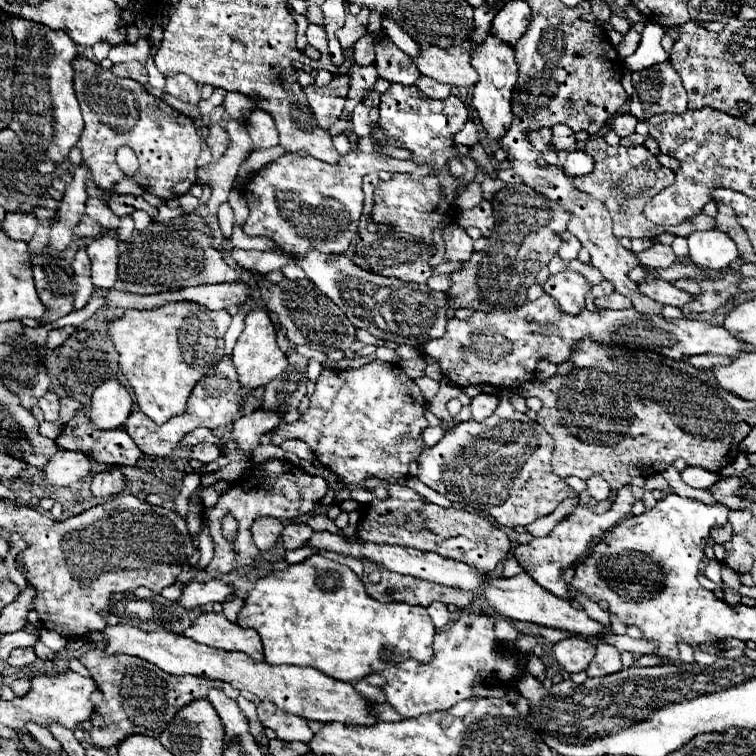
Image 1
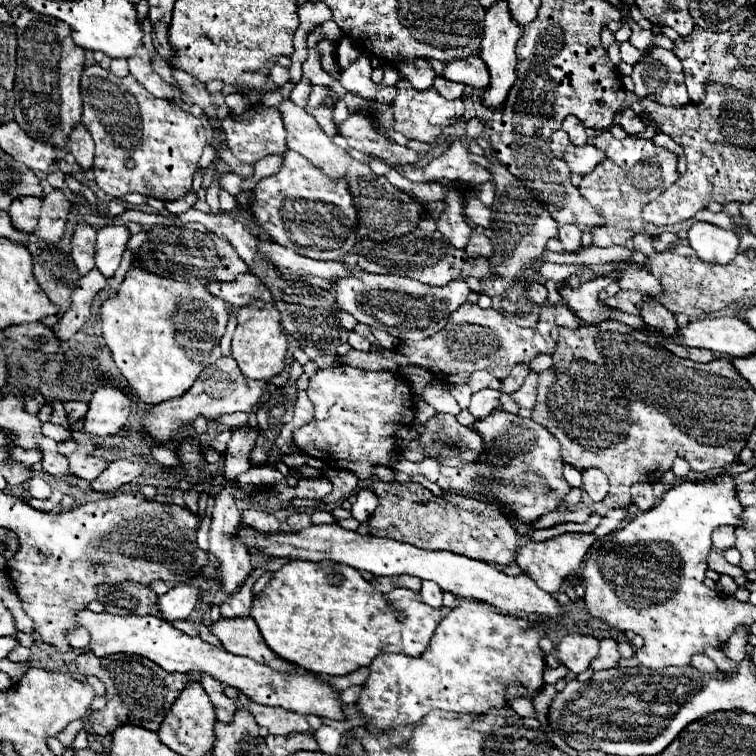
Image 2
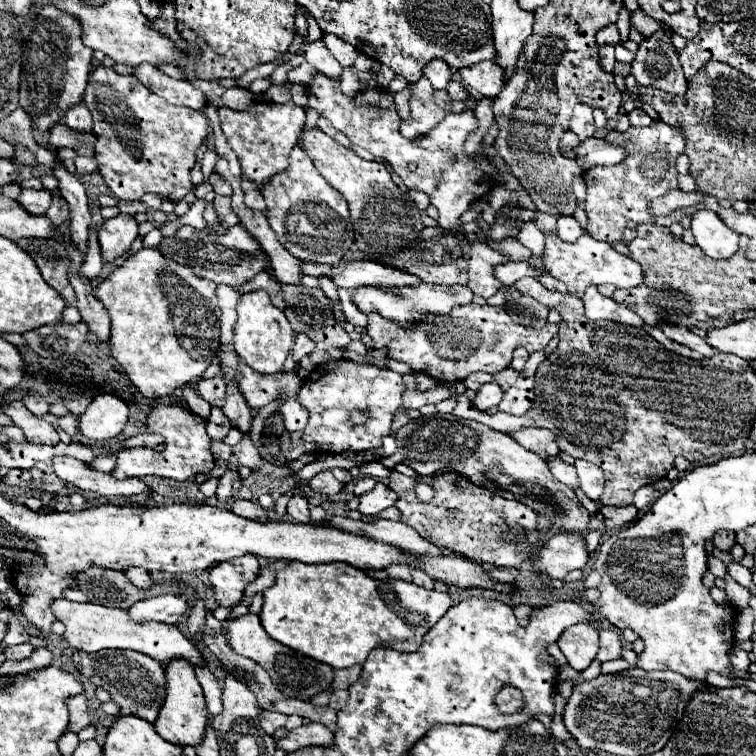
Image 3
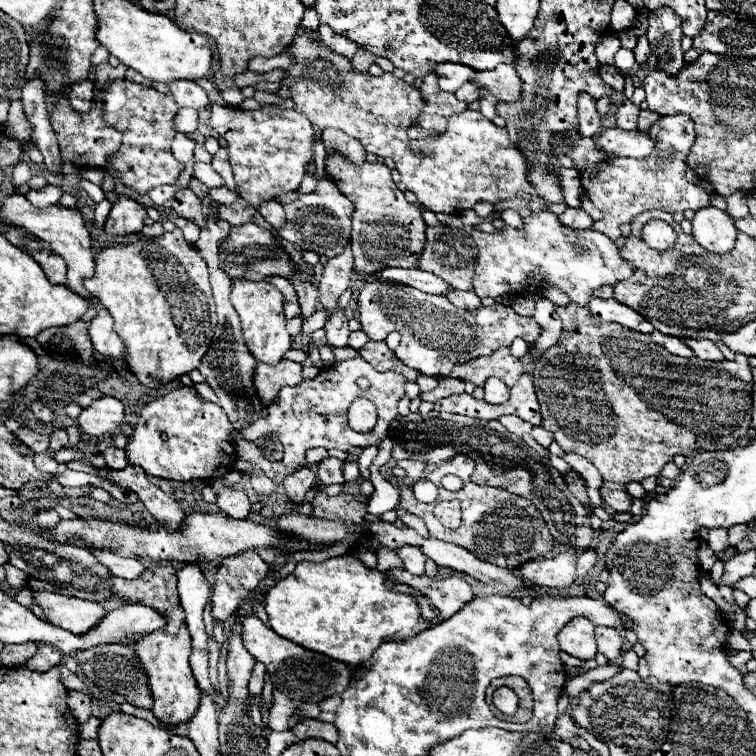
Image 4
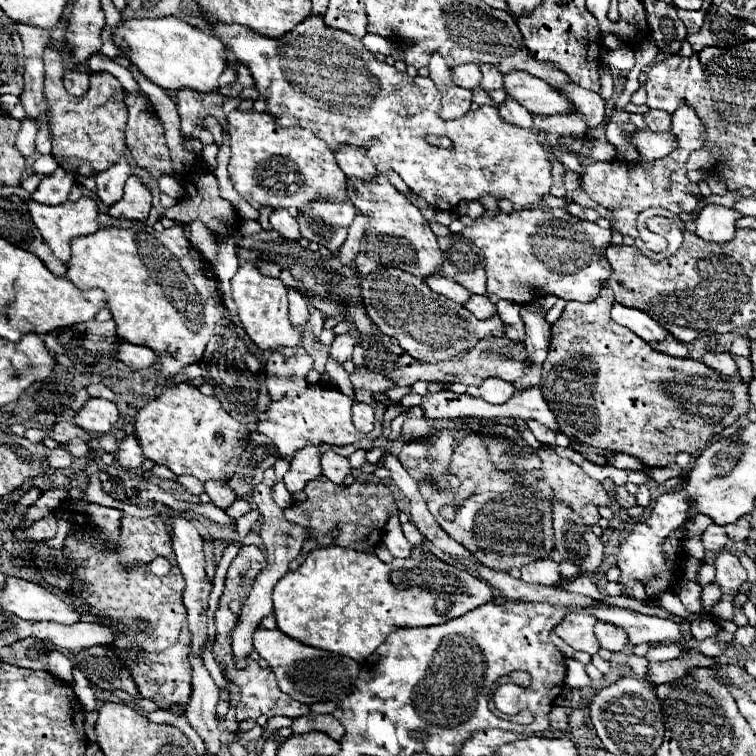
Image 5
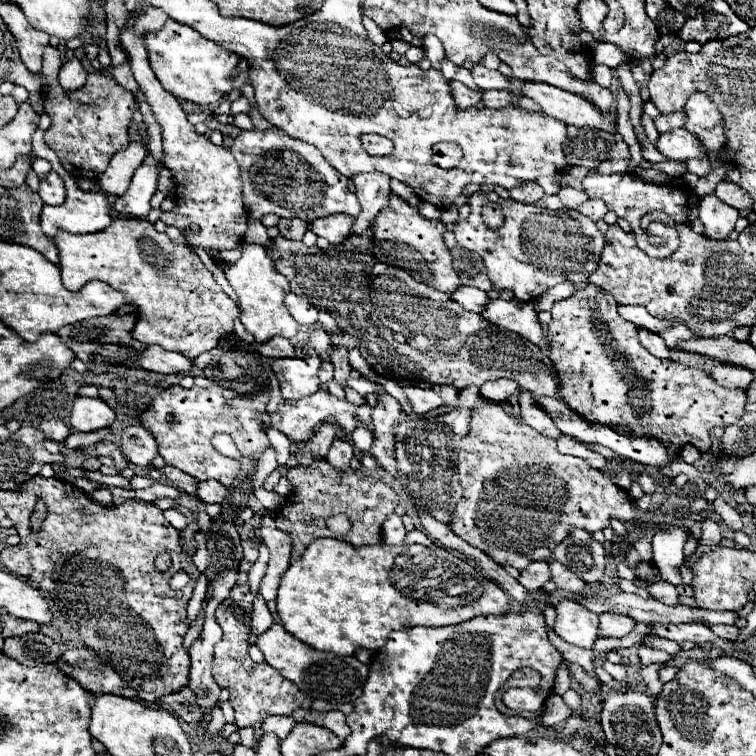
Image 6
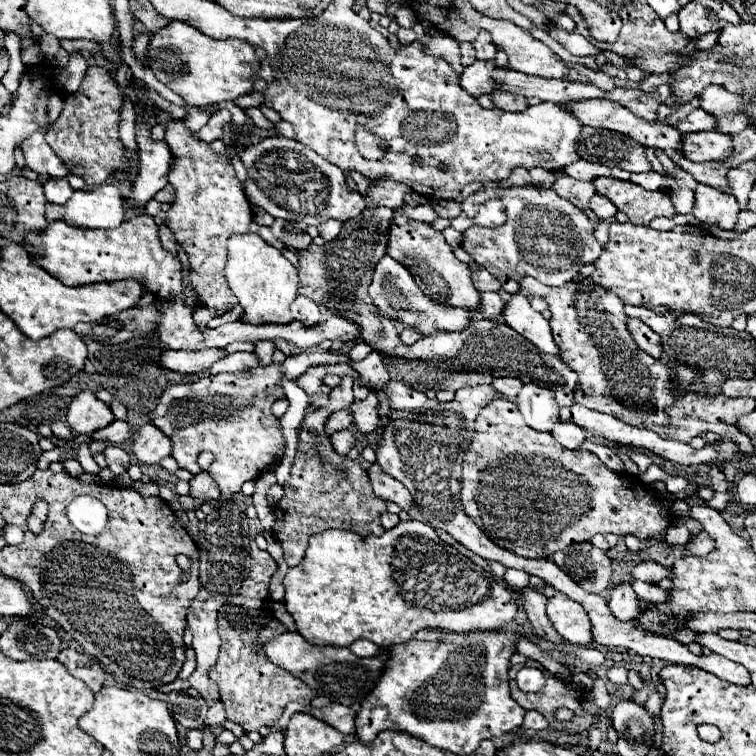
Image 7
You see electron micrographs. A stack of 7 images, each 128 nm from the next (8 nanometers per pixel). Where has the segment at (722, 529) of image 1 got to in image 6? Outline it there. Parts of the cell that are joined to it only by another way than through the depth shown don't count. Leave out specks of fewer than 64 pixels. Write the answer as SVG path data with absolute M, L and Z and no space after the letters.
M708 518L708 520L702 522L702 536L700 536L698 542L706 548L716 548L722 542L722 532L720 532L720 528L714 520Z

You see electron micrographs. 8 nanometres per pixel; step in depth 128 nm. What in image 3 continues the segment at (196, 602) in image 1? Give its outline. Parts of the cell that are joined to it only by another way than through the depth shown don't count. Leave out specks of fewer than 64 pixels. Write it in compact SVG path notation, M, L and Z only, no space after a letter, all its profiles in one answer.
M166 594L166 596L154 596L148 600L140 600L132 604L126 612L136 622L156 620L162 624L176 624L186 610L188 610L188 602L182 596Z

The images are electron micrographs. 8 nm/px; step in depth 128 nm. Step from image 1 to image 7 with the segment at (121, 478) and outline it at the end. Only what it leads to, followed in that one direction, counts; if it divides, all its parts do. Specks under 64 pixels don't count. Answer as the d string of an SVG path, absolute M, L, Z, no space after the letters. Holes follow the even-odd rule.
M302 352L296 356L288 356L284 364L268 364L250 368L236 374L218 374L200 378L190 386L176 384L164 390L160 396L160 404L152 412L152 424L158 426L172 440L172 458L180 464L180 468L200 474L200 466L196 456L204 450L214 454L214 462L208 474L220 486L222 496L232 496L240 492L246 480L256 480L270 466L280 462L286 450L286 440L282 434L280 418L272 414L272 404L276 398L284 396L282 380L296 382L298 376L310 366L320 364L348 364L354 360L342 352ZM208 380L208 382L206 382ZM184 412L192 412L192 416L184 416Z

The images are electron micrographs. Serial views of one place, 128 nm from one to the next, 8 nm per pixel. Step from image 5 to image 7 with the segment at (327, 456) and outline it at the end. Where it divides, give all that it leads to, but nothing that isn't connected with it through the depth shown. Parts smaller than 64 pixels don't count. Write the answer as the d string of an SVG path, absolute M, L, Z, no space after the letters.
M350 430L334 432L330 438L332 438L332 446L334 446L334 450L338 454L346 454L354 446L354 442L356 442L356 438L354 438L354 434Z

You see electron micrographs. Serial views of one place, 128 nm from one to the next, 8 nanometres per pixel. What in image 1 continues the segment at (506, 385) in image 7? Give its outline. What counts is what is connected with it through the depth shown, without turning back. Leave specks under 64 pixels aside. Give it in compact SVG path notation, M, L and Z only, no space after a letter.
M482 392L482 394L474 396L472 404L470 404L470 408L472 408L472 420L476 420L476 422L486 420L496 410L496 406L498 406L498 398L492 396L492 394L484 394Z

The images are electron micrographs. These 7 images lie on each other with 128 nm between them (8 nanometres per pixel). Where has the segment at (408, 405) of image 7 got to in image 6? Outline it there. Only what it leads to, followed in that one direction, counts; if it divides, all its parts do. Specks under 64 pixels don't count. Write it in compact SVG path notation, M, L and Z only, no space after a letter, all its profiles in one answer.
M418 386L404 388L404 394L406 394L412 410L418 412L418 414L424 414L424 412L444 404L444 400L434 390L424 390L424 388L418 388Z

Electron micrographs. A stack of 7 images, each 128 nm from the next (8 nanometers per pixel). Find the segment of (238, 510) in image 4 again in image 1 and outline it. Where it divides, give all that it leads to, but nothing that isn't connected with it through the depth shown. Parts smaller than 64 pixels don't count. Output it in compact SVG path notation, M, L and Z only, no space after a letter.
M258 518L252 524L252 538L260 550L270 550L278 540L284 524L278 518Z

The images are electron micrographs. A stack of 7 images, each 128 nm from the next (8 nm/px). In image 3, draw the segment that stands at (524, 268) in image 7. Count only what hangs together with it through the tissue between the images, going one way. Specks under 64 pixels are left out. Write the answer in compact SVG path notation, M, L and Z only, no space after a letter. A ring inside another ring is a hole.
M546 232L546 248L544 248L544 264L546 272L564 282L568 286L568 292L576 298L584 296L584 290L588 286L600 286L600 284L614 284L616 288L634 288L642 282L642 268L632 258L616 252L612 244L594 240L590 234L582 234L576 242L564 242L554 232ZM472 242L472 256L470 256L470 266L468 266L468 274L470 274L470 290L476 296L482 298L490 298L500 290L500 280L494 276L494 268L500 264L510 262L512 258L508 254L502 254L498 250L494 250L492 246L488 246L486 242Z

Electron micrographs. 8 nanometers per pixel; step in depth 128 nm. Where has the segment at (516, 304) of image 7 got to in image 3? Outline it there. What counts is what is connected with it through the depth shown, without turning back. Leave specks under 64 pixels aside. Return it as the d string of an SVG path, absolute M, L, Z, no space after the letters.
M420 284L420 286L414 286L414 288L402 288L402 290L394 290L394 288L374 288L374 286L362 286L362 288L356 288L356 292L352 292L352 300L354 304L364 312L368 314L370 310L376 310L378 314L386 316L386 318L392 318L392 320L398 320L400 326L408 326L408 322L412 320L418 320L420 314L446 314L452 310L452 306L464 306L468 302L472 302L474 294L468 286L436 286L436 284Z

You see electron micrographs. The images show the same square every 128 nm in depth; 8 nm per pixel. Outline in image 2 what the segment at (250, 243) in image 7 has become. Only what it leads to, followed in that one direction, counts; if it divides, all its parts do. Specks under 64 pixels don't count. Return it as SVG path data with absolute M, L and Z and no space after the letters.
M254 300L252 304L238 310L238 326L232 338L232 356L248 378L270 380L272 376L278 376L286 366L288 344L288 334L280 324L280 312L276 312L274 304Z

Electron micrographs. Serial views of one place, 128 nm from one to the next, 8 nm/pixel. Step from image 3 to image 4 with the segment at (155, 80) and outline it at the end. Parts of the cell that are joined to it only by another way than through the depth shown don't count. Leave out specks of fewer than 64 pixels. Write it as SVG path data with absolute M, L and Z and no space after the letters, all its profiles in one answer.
M176 80L168 86L180 108L188 106L200 110L211 106L210 124L218 136L228 142L230 166L240 198L252 206L260 206L262 202L274 200L274 196L298 190L300 178L308 172L308 166L314 160L314 130L304 114L278 106L264 106L260 110L232 110L208 102L206 92L196 82Z

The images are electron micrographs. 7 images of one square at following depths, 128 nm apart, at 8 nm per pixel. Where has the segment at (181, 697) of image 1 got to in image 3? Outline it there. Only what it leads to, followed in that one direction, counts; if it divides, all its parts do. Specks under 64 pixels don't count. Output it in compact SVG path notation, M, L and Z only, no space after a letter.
M74 650L72 660L76 670L82 676L86 676L92 684L112 694L112 700L122 708L120 716L132 714L148 722L156 720L158 710L164 702L164 688L166 688L164 668L158 660L152 660L150 656L144 656L142 652L96 652L96 656L92 656L80 650Z

